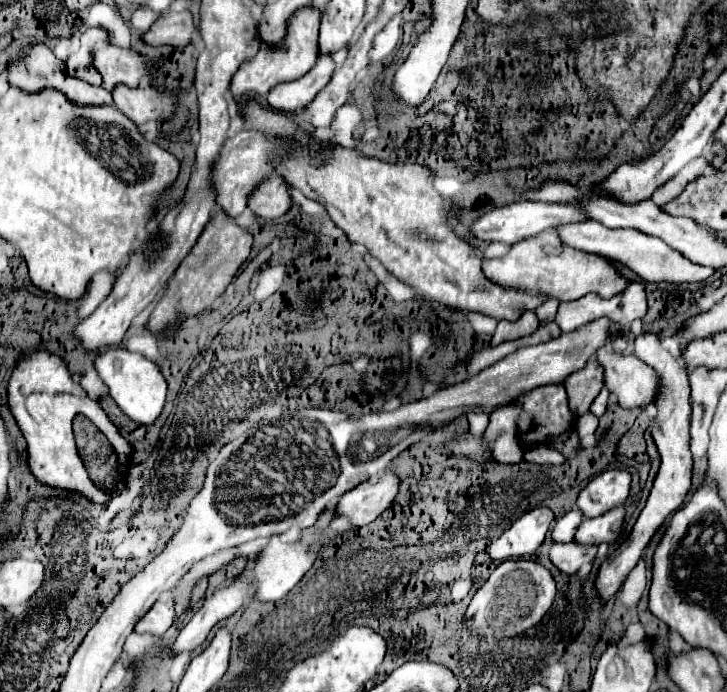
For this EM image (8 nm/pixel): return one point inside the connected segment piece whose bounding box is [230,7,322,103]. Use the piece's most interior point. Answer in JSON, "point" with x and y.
{"point":[296,55]}

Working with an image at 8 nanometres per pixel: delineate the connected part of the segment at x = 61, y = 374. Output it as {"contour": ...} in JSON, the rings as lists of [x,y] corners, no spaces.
{"contour":[[[32,351],[30,355],[22,355],[22,359],[18,359],[18,367],[14,367],[8,383],[8,407],[28,443],[30,471],[40,483],[78,491],[86,499],[100,505],[112,499],[112,491],[106,491],[104,487],[92,483],[74,443],[72,419],[78,413],[82,413],[90,421],[96,421],[98,429],[106,429],[106,441],[114,447],[118,455],[118,469],[130,467],[130,445],[110,423],[108,415],[102,411],[98,401],[90,399],[86,391],[72,381],[66,363],[62,363],[58,355],[50,355],[50,351]]]}

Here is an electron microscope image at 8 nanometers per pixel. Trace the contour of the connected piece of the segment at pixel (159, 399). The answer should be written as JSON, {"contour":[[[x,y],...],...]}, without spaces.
{"contour":[[[110,347],[106,353],[96,357],[94,367],[100,379],[104,381],[104,385],[108,387],[110,397],[132,421],[138,421],[144,425],[150,425],[156,421],[166,401],[166,381],[160,369],[150,359],[146,359],[140,353],[130,353],[128,349],[122,349],[122,347]]]}

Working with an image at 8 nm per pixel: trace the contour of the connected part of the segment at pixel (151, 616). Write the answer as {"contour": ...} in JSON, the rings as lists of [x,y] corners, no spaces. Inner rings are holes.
{"contour":[[[158,601],[154,607],[140,619],[140,633],[164,635],[174,623],[174,601]]]}

